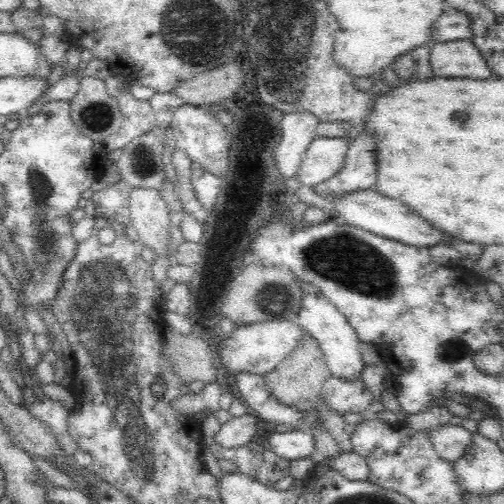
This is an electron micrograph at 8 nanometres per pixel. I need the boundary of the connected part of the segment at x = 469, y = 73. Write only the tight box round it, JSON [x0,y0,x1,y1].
[430,40,494,80]

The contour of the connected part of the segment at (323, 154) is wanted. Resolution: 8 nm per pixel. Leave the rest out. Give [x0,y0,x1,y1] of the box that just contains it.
[296,136,349,187]

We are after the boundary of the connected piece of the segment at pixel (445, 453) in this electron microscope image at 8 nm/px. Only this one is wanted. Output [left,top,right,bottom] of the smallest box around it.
[426,423,473,463]

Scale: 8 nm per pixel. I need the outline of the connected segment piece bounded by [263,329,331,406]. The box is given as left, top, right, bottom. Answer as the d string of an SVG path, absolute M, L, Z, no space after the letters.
M302 329L302 338L298 340L298 346L294 349L281 364L263 376L268 390L286 406L306 400L313 403L320 394L324 381L331 376L320 345L311 334Z

